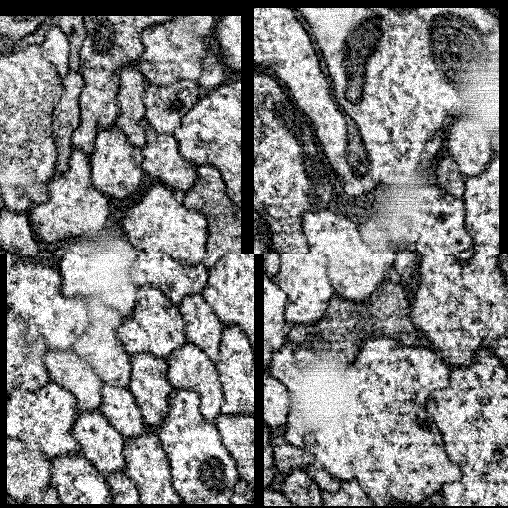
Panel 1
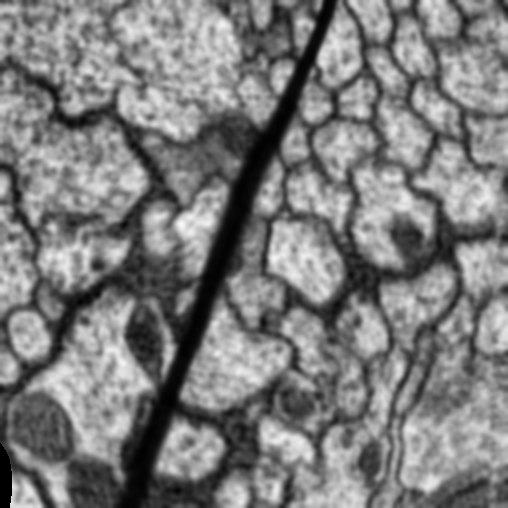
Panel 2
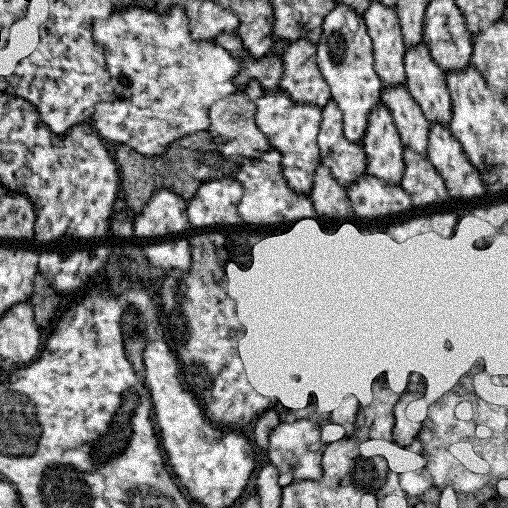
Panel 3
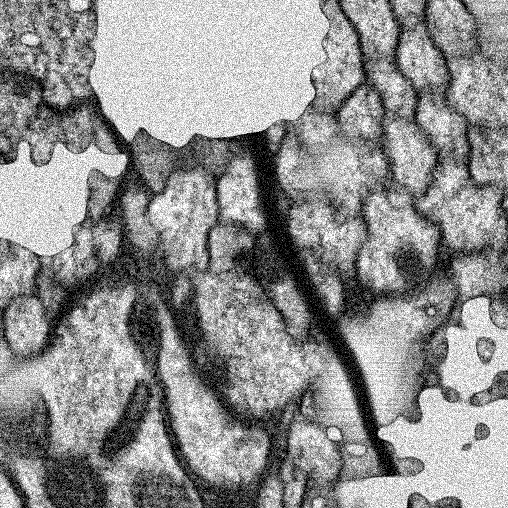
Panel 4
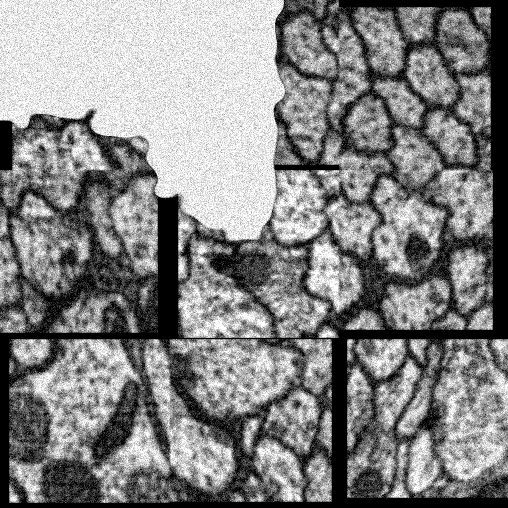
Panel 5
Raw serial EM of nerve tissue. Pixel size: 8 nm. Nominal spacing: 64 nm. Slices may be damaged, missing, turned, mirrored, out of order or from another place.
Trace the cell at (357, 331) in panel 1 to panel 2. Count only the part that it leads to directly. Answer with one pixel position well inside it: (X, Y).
(235, 143)

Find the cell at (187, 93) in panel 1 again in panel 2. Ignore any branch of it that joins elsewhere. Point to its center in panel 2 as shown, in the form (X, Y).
(313, 404)

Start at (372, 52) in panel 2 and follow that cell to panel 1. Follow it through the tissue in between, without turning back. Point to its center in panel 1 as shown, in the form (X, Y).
(118, 405)

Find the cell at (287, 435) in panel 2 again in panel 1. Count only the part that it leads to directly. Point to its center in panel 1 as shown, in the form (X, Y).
(172, 51)

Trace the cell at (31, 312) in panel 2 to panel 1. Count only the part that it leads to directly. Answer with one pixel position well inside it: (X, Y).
(469, 142)

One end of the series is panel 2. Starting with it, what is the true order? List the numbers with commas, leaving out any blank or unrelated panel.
2, 4, 5, 3, 1

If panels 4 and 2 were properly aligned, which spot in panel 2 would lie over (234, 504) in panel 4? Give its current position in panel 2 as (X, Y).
(181, 504)

